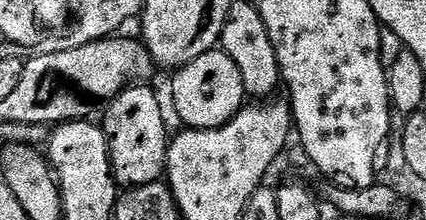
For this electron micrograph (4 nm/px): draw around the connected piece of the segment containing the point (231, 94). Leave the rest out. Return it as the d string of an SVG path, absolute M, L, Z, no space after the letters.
M221 49L205 53L197 57L197 61L189 61L189 65L178 68L174 75L171 99L175 102L180 121L188 128L208 131L214 127L224 127L245 106L241 73Z

